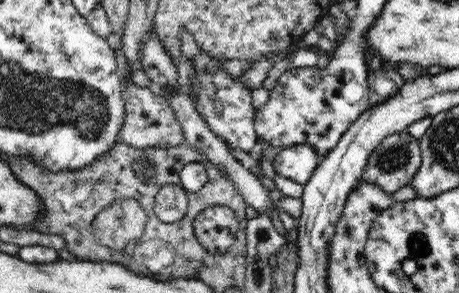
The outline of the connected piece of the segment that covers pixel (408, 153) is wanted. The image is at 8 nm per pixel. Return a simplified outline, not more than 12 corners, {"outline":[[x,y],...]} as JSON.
{"outline":[[401,130],[371,152],[362,179],[392,194],[422,159],[419,139]]}

